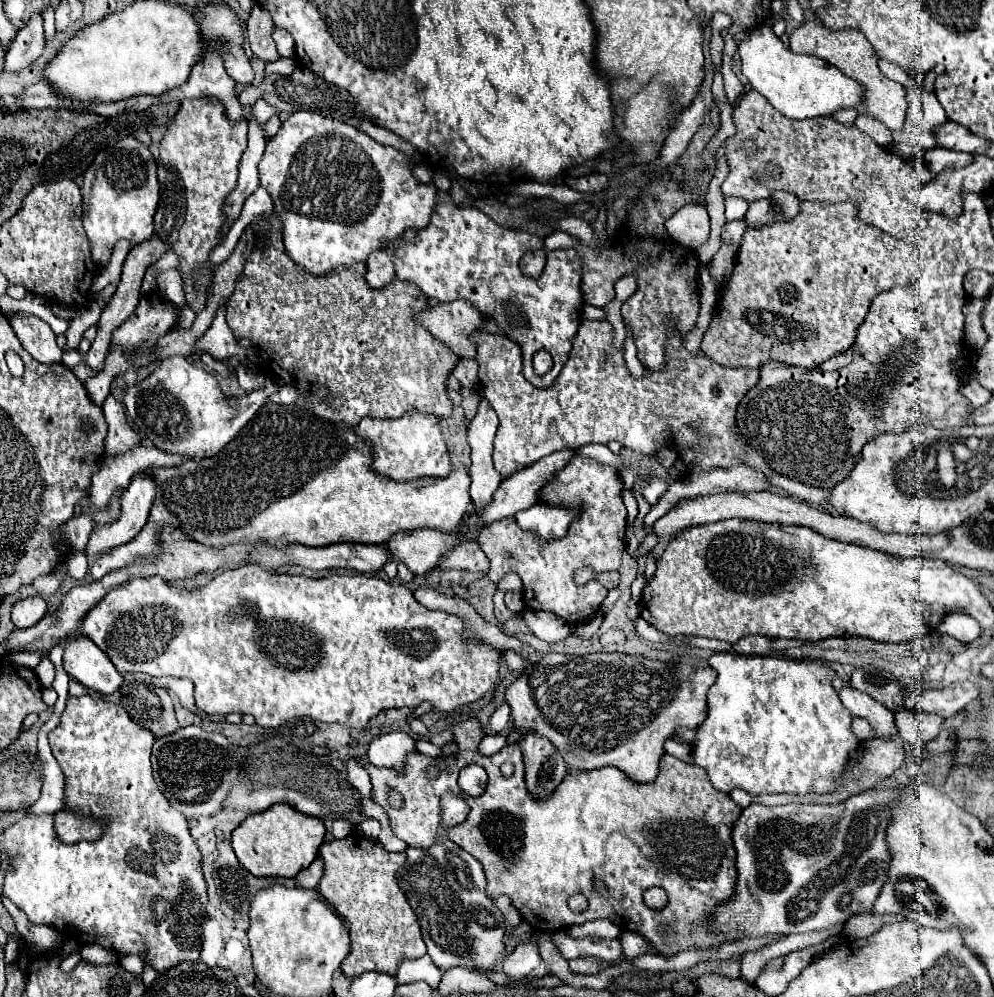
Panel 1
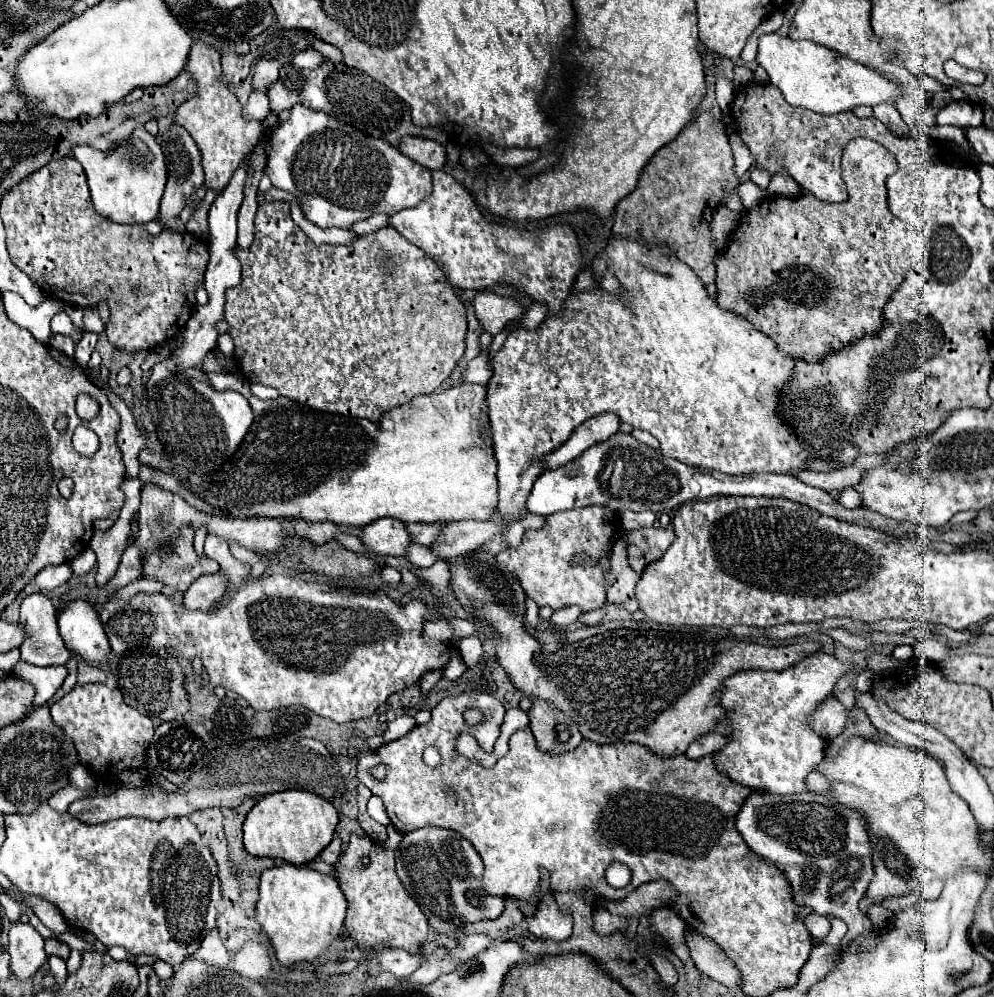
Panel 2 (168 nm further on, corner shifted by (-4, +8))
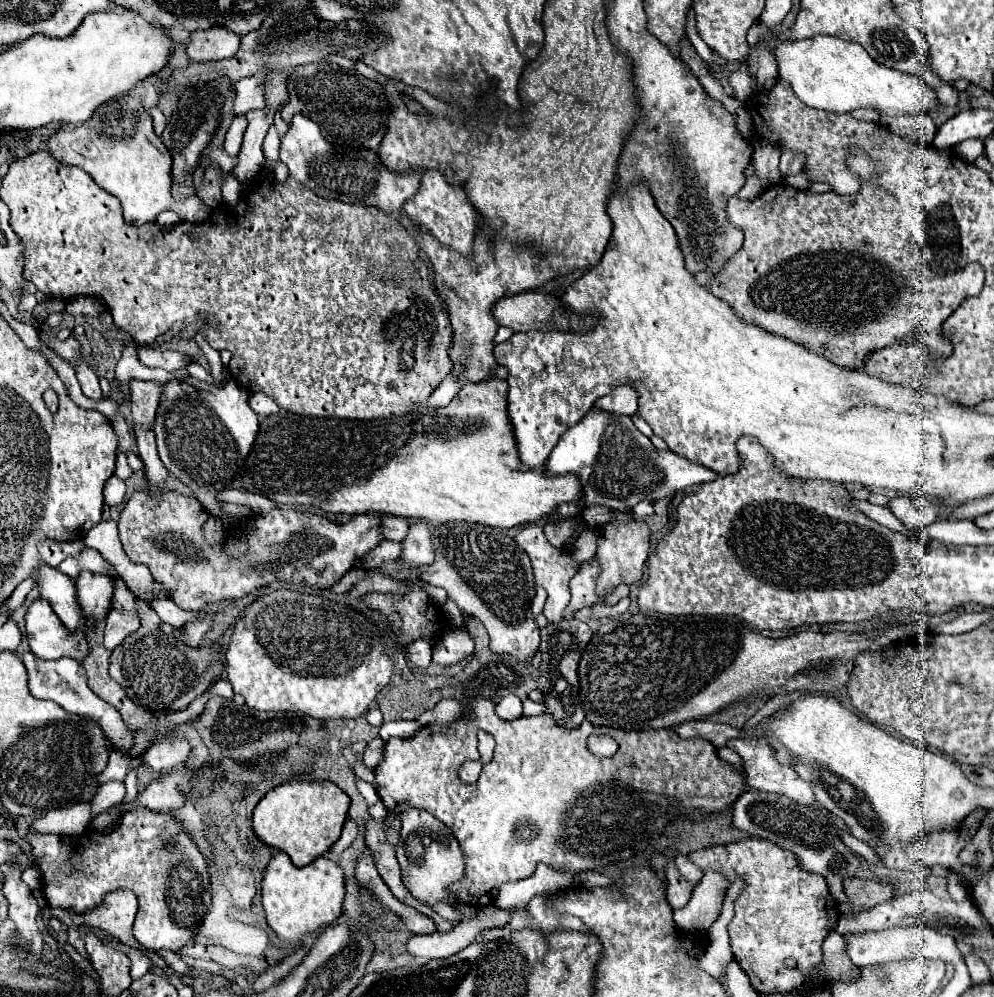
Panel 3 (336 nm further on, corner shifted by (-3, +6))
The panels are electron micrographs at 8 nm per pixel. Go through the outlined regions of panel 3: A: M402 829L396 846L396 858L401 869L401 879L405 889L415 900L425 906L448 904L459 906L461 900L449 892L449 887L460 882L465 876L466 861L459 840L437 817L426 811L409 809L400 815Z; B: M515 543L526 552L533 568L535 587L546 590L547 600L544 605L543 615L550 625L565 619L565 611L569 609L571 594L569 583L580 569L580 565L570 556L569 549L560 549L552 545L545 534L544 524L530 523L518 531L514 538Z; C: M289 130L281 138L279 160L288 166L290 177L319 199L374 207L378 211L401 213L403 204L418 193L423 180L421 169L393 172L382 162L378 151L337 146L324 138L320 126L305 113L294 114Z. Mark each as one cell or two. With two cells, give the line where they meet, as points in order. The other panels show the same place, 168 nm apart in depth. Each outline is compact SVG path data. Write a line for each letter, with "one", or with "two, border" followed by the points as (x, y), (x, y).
A: one
B: one
C: one

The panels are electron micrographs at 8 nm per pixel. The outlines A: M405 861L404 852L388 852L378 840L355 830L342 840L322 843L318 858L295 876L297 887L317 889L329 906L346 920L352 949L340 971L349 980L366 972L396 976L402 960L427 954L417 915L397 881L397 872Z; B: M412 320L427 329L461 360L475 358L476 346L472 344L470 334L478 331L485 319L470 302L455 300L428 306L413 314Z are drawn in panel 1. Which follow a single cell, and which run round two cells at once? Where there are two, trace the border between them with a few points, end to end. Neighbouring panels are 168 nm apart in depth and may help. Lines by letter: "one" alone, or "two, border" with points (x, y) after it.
A: two, border (318, 857), (322, 862), (322, 874), (316, 886), (317, 888)
B: one

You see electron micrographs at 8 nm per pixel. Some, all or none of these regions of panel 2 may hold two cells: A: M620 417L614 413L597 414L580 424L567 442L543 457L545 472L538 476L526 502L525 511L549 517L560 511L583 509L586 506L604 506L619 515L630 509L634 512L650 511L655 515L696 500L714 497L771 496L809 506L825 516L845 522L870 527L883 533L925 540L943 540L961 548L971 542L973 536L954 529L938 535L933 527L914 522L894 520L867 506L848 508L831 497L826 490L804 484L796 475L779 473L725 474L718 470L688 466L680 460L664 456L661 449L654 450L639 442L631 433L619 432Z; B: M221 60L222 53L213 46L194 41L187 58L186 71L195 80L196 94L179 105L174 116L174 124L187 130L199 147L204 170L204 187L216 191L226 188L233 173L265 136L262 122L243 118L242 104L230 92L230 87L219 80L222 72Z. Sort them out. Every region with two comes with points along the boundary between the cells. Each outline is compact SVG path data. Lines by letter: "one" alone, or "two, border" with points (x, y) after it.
A: two, border (618, 431), (606, 440), (591, 444), (565, 464), (546, 470)
B: one

